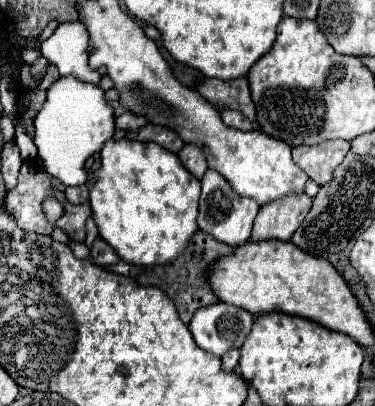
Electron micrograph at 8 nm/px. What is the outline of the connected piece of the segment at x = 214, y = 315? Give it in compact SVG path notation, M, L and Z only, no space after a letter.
M219 302L199 308L189 322L189 330L201 350L221 358L225 352L243 346L253 322L255 318L247 310Z

